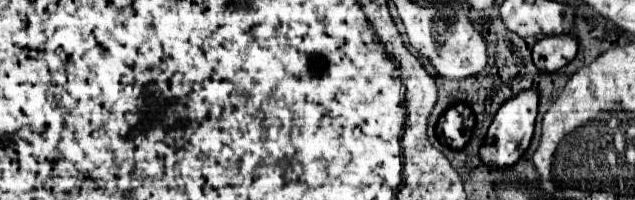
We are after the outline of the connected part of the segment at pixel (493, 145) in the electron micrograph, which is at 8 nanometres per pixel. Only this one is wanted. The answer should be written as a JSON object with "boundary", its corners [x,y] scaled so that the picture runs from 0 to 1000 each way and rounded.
{"boundary":[[[828,445],[819,455],[816,475],[809,475],[806,495],[800,495],[781,565],[769,675],[756,735],[756,785],[765,825],[778,825],[778,835],[803,835],[809,825],[819,775],[831,745],[838,675],[841,675],[841,605],[844,605],[844,565],[847,565],[847,505],[850,505],[850,455],[847,445]]]}

